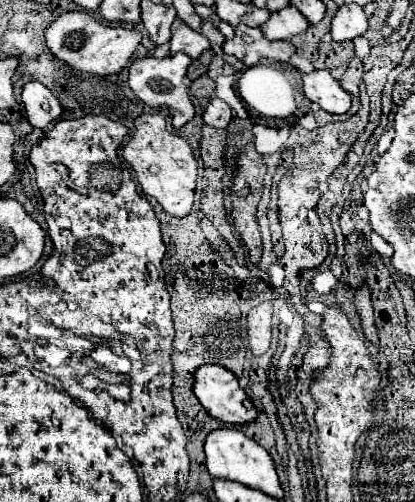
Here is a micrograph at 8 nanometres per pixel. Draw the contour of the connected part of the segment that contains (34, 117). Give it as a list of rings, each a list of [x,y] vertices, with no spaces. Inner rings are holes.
[[[27,82],[23,86],[23,104],[27,112],[27,120],[33,128],[45,128],[61,114],[59,100],[45,88],[41,82]]]

